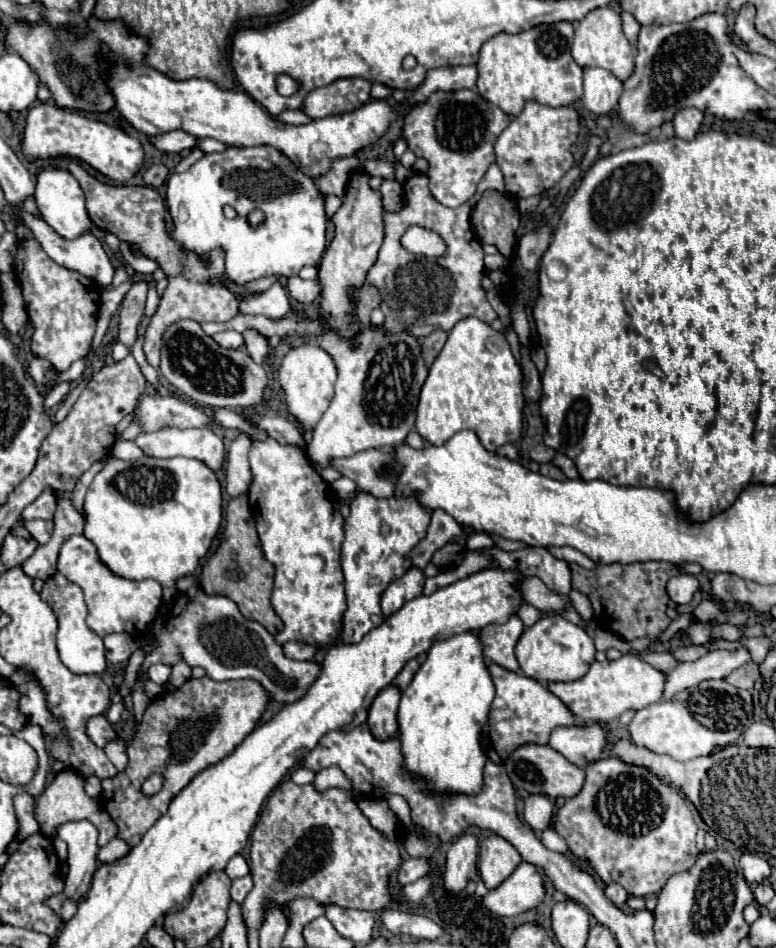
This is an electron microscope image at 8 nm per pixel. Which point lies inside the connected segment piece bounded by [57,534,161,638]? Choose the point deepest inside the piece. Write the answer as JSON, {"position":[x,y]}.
{"position":[116,604]}

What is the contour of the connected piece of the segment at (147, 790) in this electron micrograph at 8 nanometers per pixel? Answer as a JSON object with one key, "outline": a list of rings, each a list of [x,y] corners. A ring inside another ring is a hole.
{"outline":[[[155,772],[155,774],[151,774],[151,776],[143,782],[141,792],[143,792],[145,796],[153,796],[153,794],[157,794],[157,792],[161,790],[161,786],[163,786],[163,776],[161,776],[159,772]]]}

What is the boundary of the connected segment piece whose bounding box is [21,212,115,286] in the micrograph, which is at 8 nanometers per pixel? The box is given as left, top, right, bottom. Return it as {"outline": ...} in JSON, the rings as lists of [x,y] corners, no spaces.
{"outline":[[[21,212],[21,218],[23,222],[27,224],[27,228],[31,228],[35,240],[43,246],[43,250],[47,252],[47,256],[51,260],[55,260],[57,264],[69,268],[69,270],[75,270],[75,272],[81,272],[83,276],[91,278],[97,286],[111,286],[113,284],[113,274],[115,274],[115,268],[113,268],[113,262],[109,260],[103,244],[91,234],[91,230],[83,232],[79,238],[71,240],[71,244],[65,244],[65,238],[61,238],[55,230],[51,230],[51,226],[47,226],[47,222],[41,218],[41,216],[31,216],[27,212]]]}

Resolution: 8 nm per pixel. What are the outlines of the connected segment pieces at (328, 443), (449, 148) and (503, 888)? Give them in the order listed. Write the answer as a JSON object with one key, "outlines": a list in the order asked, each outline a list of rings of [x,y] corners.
{"outlines":[[[[237,314],[227,322],[203,322],[201,328],[213,336],[215,332],[235,330],[243,332],[245,328],[255,328],[263,336],[311,336],[337,364],[337,384],[331,406],[321,416],[313,430],[313,438],[307,444],[307,456],[319,468],[329,468],[331,460],[353,456],[369,448],[393,448],[405,442],[405,436],[415,426],[415,410],[421,386],[427,378],[427,366],[421,356],[421,340],[413,338],[407,332],[387,334],[381,328],[367,326],[357,336],[357,346],[337,338],[335,332],[323,330],[319,318],[309,320],[305,314],[295,314],[289,318],[271,320],[267,316],[245,316]]],[[[477,90],[435,92],[423,106],[407,112],[403,136],[409,148],[429,162],[427,178],[435,200],[443,206],[457,208],[475,194],[483,174],[495,162],[493,144],[509,122],[511,118],[495,104],[489,104]]],[[[521,862],[507,880],[483,896],[483,904],[497,916],[517,916],[535,908],[543,896],[541,872],[529,862]]]]}

